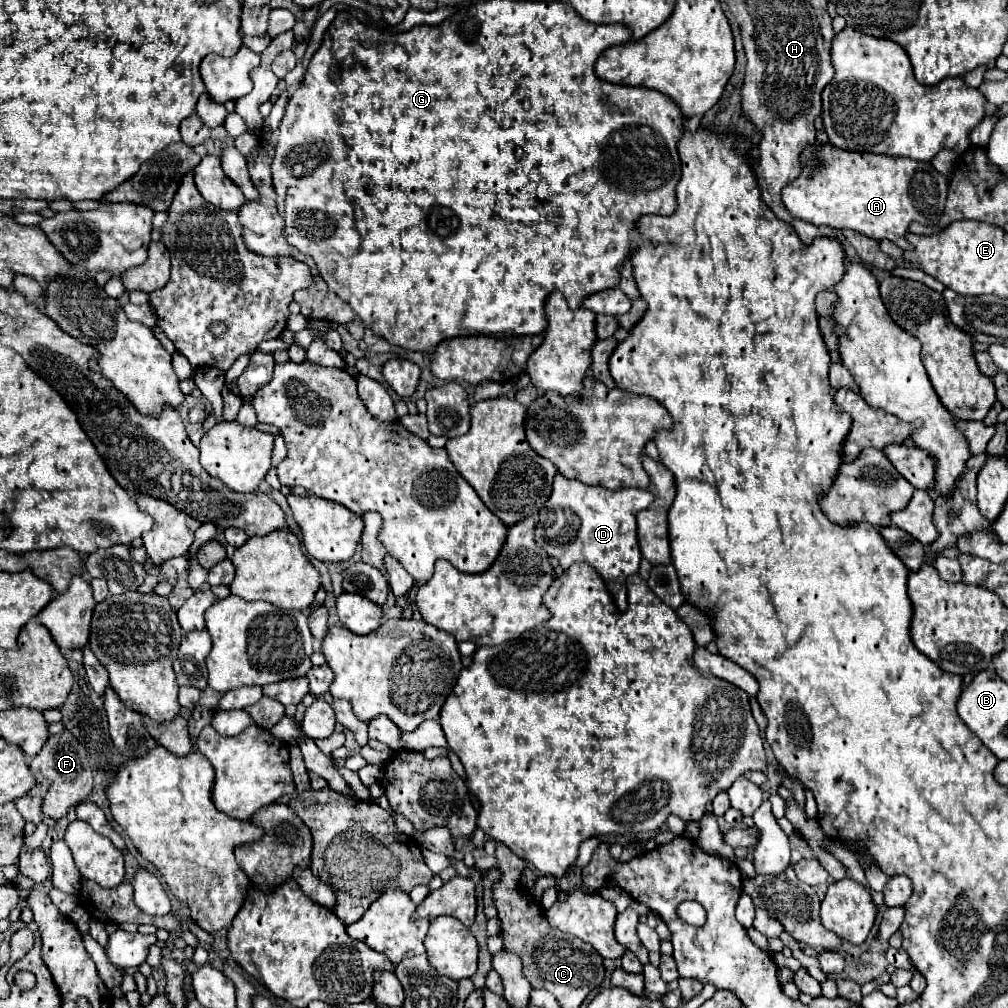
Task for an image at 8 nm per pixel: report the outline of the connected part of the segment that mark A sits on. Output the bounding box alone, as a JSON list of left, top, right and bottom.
[783,142,947,250]

